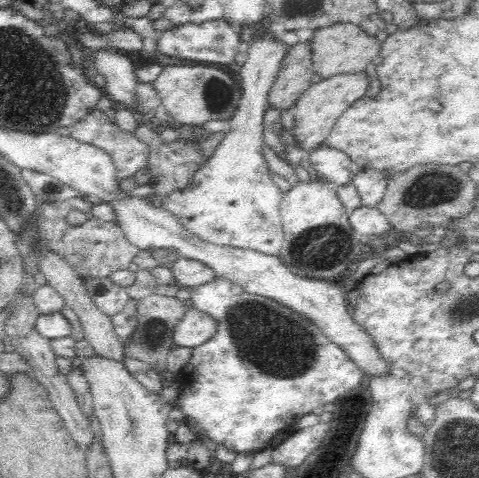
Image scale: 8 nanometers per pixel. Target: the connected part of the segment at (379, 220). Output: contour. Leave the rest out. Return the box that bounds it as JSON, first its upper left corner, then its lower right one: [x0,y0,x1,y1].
[349,205,393,239]

